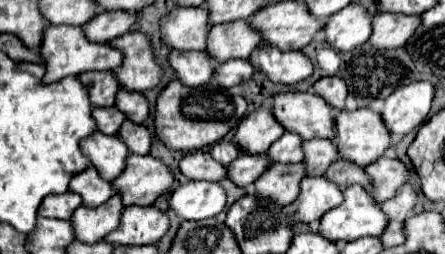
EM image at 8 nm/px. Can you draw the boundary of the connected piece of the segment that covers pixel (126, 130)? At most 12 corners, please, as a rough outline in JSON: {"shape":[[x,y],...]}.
{"shape":[[130,120],[118,138],[134,154],[150,152],[150,132]]}

